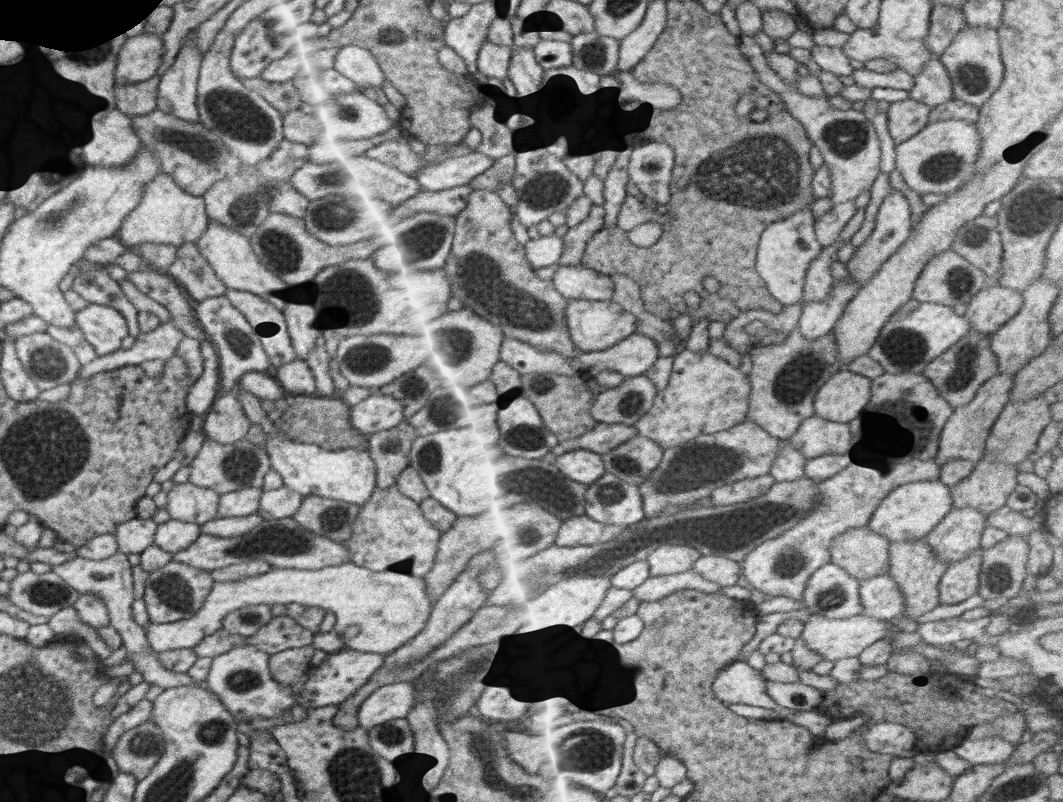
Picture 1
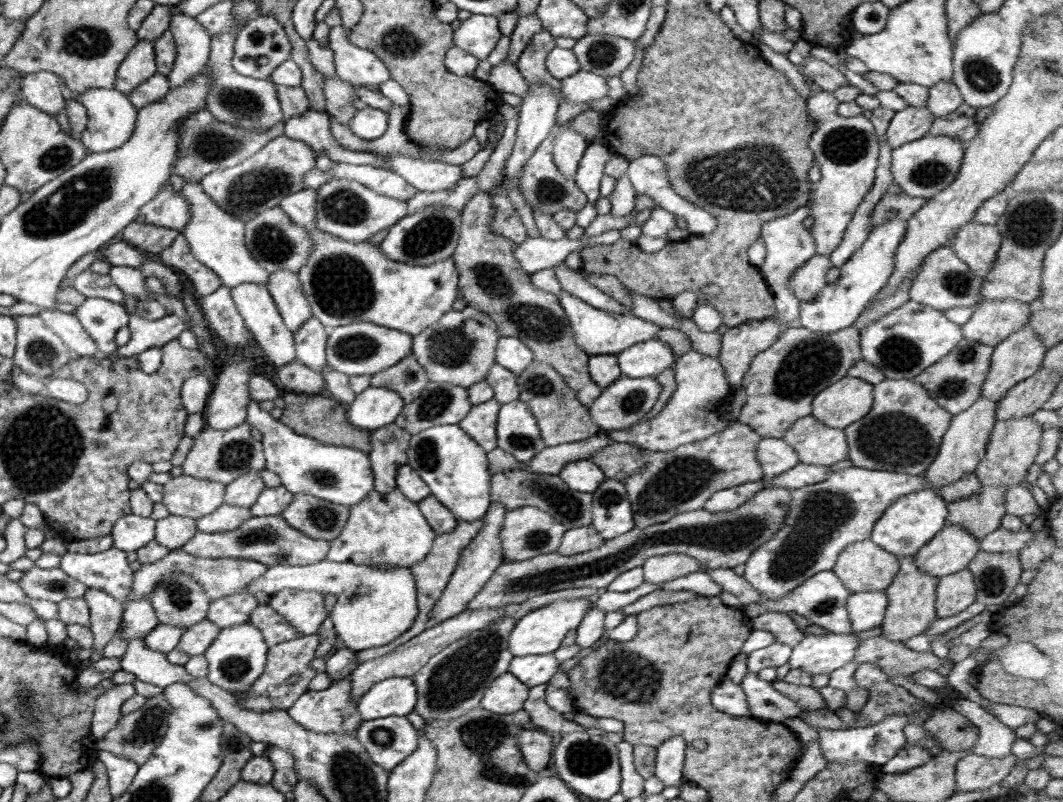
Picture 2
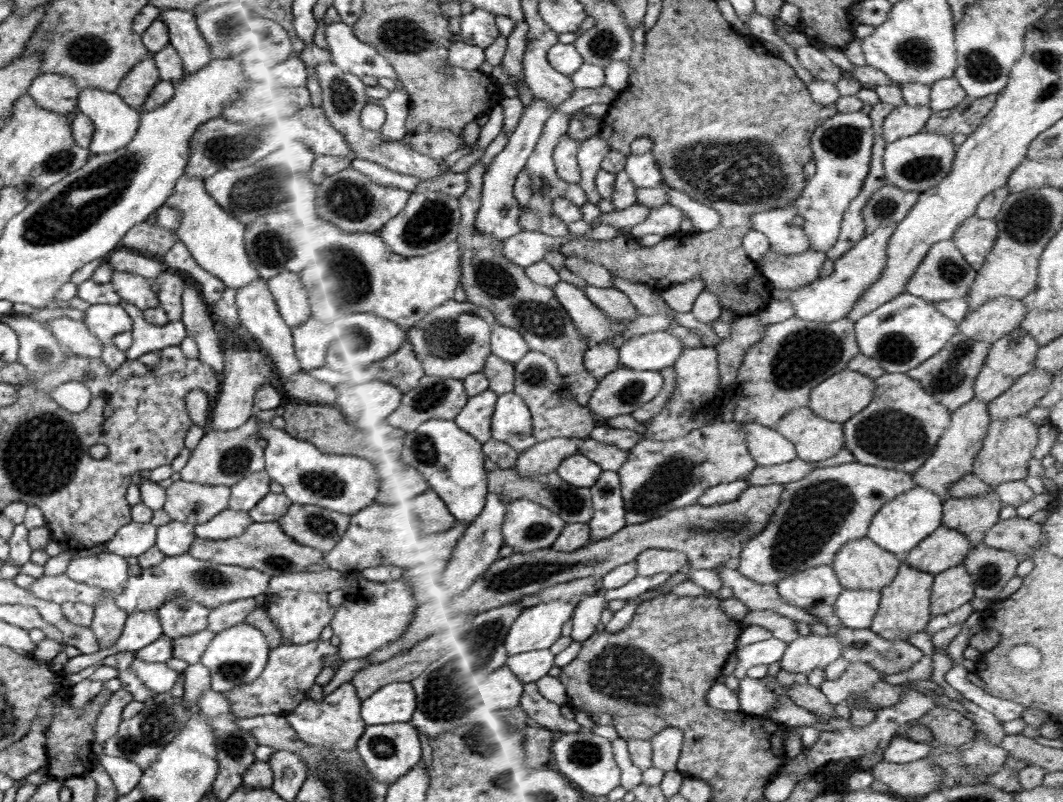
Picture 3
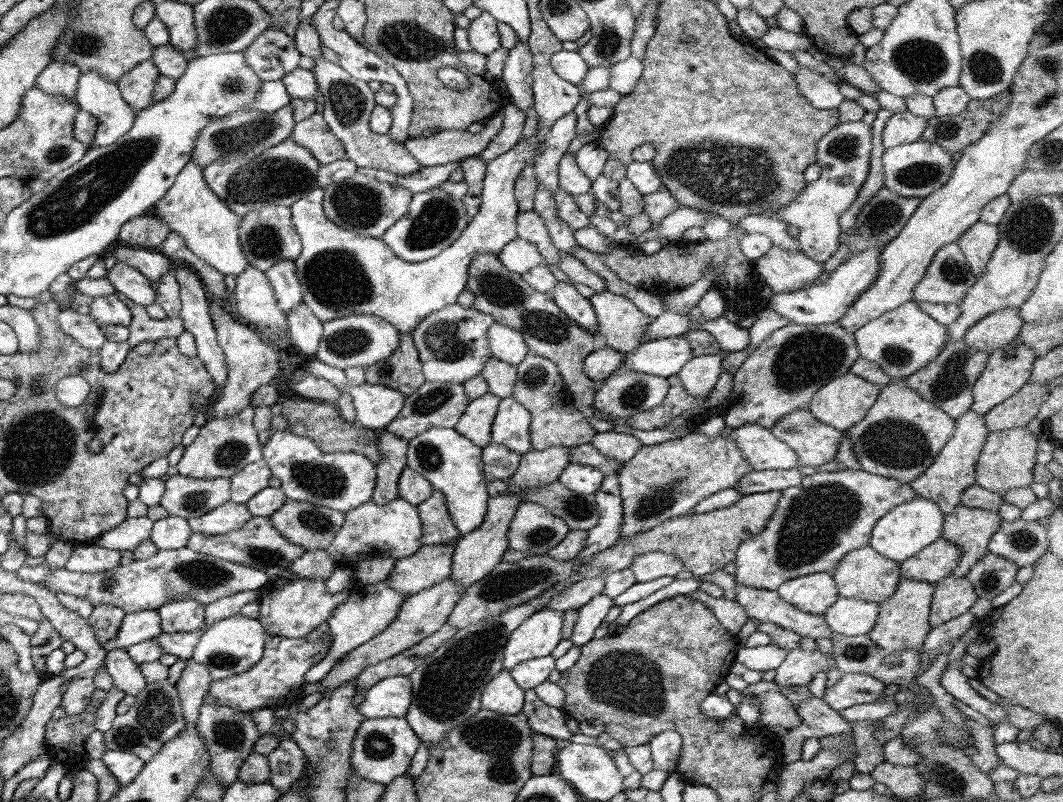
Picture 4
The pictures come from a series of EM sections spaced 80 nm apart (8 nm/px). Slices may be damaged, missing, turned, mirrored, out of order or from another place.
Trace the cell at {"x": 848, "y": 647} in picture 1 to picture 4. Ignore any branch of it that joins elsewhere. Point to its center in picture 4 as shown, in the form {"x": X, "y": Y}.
{"x": 800, "y": 668}

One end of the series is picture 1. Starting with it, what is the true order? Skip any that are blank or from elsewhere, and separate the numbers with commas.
1, 2, 3, 4

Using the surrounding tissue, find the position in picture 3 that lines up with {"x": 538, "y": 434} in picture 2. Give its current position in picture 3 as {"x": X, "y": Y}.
{"x": 536, "y": 428}

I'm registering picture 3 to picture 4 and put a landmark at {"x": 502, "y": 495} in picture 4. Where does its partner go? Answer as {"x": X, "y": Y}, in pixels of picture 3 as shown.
{"x": 500, "y": 489}

